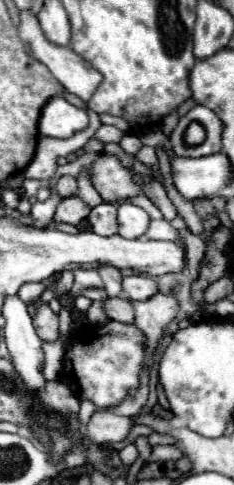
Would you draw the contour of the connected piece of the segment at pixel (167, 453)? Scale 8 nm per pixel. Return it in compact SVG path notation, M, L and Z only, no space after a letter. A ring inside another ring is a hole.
M157 445L157 447L153 447L149 461L155 461L155 459L177 459L177 455L181 457L181 451L177 451L173 445Z

